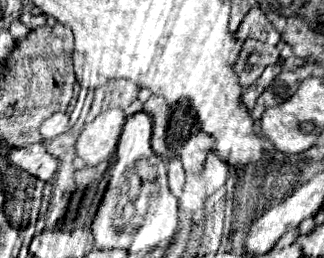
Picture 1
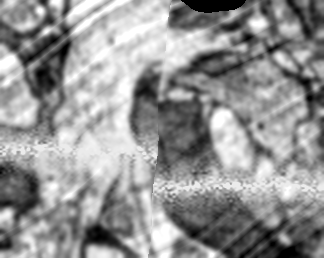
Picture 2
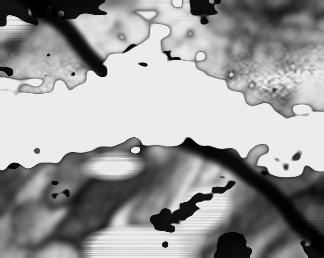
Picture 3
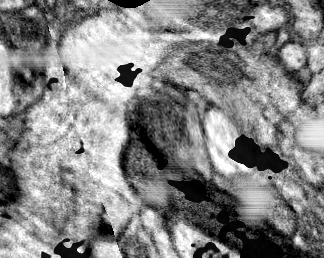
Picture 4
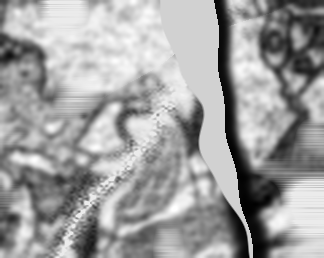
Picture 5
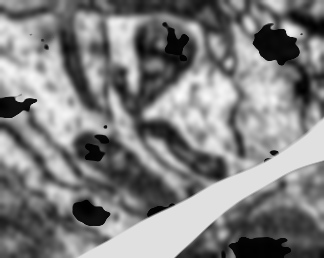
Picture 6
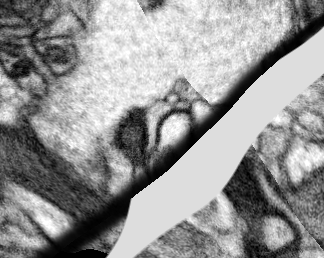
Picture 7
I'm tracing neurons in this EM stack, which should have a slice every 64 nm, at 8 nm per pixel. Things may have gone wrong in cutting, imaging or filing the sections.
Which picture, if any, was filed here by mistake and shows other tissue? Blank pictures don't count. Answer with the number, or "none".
6

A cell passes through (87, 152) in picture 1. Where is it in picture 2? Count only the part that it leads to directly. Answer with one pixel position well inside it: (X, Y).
(231, 141)

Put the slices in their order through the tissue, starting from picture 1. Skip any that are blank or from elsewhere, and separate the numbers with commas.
1, 7, 5, 3, 2, 4

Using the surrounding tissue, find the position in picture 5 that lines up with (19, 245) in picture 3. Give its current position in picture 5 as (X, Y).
(18, 252)

